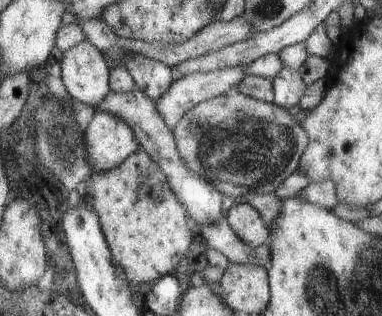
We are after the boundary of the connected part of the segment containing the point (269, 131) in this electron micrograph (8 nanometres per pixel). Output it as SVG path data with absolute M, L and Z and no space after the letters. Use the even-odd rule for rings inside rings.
M220 95L202 101L184 115L173 131L177 149L185 167L212 183L229 197L243 200L247 195L275 194L277 188L300 167L300 160L311 143L308 131L288 109L243 95Z

